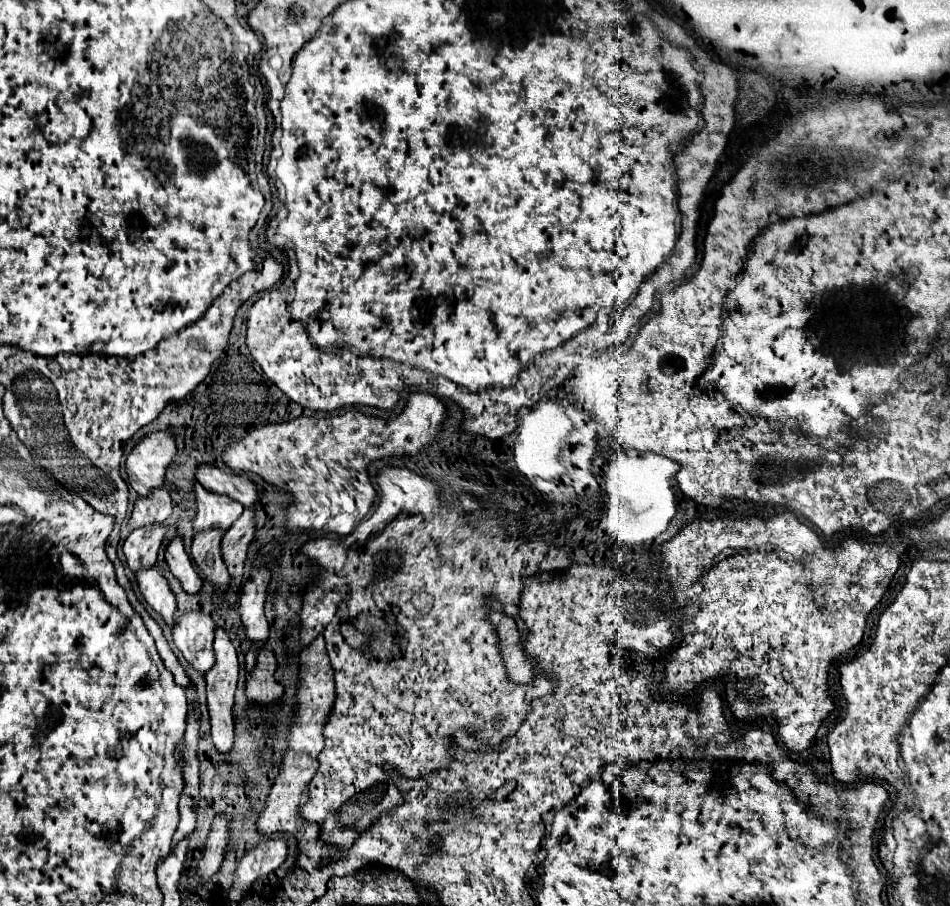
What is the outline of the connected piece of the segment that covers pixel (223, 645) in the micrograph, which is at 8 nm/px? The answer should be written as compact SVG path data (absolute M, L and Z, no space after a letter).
M217 628L215 630L215 666L205 674L207 680L207 702L209 702L209 714L211 714L211 738L215 748L221 754L227 754L233 750L233 740L235 740L235 716L233 716L233 696L237 688L237 678L239 678L239 662L237 662L237 652L233 644L229 642L229 636L225 630Z

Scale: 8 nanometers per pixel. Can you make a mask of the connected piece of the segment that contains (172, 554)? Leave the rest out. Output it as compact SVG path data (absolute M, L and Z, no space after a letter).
M175 534L175 538L165 548L165 562L171 570L171 574L181 582L183 590L189 594L195 594L201 590L201 578L195 572L189 556L183 550L183 538Z

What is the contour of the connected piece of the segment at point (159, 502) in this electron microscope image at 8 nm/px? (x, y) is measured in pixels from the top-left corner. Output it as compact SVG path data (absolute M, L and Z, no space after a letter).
M157 488L149 498L137 498L129 520L129 528L137 530L141 526L165 522L169 514L171 514L169 492L165 488Z

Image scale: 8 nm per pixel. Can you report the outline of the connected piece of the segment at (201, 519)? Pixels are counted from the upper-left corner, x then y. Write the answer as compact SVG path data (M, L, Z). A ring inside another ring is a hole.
M195 484L195 494L197 494L197 516L193 520L195 534L209 528L219 528L227 532L229 526L243 512L243 506L239 502L233 502L231 498L219 494L211 494L201 484Z

